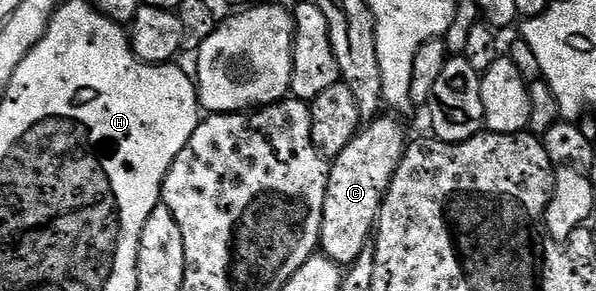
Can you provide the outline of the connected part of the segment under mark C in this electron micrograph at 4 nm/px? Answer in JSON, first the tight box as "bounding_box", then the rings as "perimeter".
{"bounding_box":[320,116,407,267],"perimeter":[[[379,116],[365,128],[359,129],[348,148],[344,148],[344,152],[333,159],[324,200],[320,250],[339,266],[351,267],[371,241],[382,202],[386,199],[407,149],[405,128],[394,118]]]}

